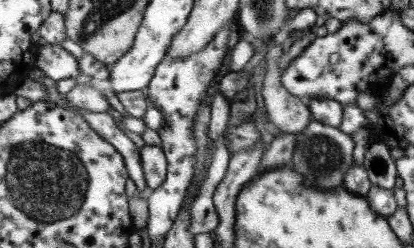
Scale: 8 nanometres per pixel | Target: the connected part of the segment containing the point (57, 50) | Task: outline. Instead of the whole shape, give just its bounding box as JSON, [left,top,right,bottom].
[37,43,80,80]

